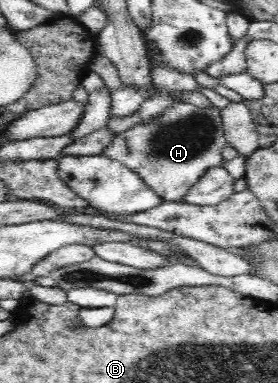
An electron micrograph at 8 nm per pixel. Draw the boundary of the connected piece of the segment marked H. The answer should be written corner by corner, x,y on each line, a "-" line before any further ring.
183,102
171,105
163,115
151,121
116,134
102,154
141,176
163,201
179,202
206,171
222,165
225,160
222,149
226,145
221,110
215,106
197,107

